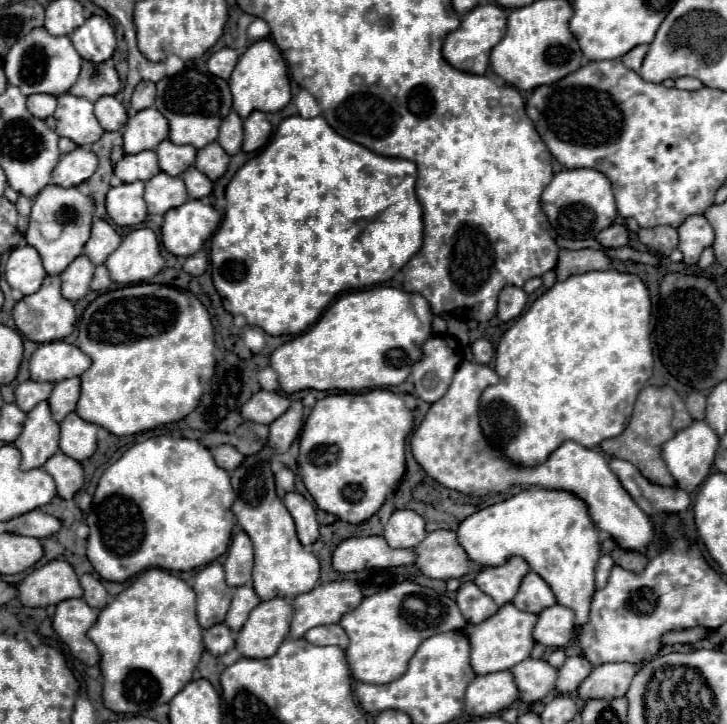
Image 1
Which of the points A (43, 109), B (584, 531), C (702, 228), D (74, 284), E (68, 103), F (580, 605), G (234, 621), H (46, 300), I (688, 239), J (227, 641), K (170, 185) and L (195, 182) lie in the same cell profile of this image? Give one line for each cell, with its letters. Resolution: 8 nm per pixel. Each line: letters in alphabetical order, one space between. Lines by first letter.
A
B F
C I
D
E
G
H
J
K
L

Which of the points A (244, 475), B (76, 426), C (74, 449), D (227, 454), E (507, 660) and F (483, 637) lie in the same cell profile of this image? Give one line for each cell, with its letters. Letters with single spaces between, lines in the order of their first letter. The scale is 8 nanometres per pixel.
A
B C
D
E F

